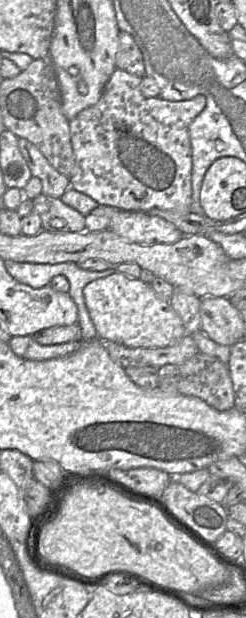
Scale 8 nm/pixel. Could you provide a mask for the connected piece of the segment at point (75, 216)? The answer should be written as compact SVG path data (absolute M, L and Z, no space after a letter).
M41 193L32 199L34 211L42 221L42 230L57 233L86 231L85 216L78 210L66 205L60 198Z

